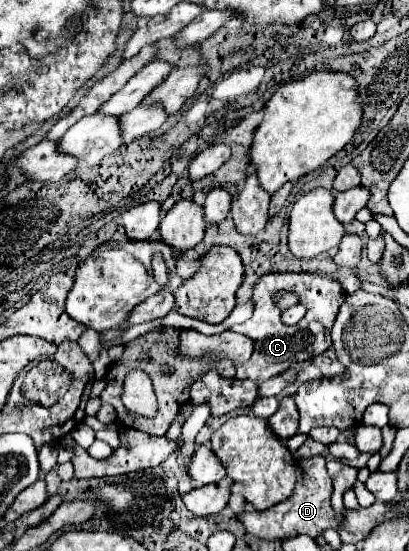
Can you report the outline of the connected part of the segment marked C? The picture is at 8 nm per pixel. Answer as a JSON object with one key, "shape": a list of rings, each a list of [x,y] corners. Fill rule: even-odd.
{"shape":[[[268,273],[262,275],[256,283],[256,291],[252,295],[254,301],[254,315],[252,319],[234,325],[232,329],[244,335],[252,335],[256,339],[254,355],[250,361],[236,367],[238,379],[254,379],[254,381],[266,381],[274,375],[280,375],[288,371],[296,363],[304,363],[320,353],[324,353],[330,345],[330,329],[334,325],[334,317],[338,315],[338,309],[342,301],[346,299],[346,293],[338,281],[332,281],[328,277],[320,277],[316,273]],[[282,291],[296,293],[300,297],[300,303],[304,303],[306,317],[294,325],[286,327],[280,321],[282,311],[276,307],[276,297]]]}

